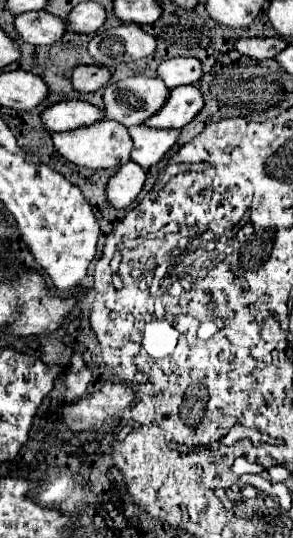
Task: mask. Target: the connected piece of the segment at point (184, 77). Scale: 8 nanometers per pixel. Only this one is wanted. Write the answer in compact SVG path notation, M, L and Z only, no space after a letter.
M169 58L157 68L159 78L167 88L195 84L201 78L201 62L197 58Z

